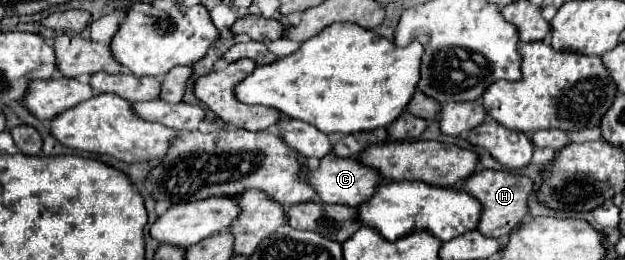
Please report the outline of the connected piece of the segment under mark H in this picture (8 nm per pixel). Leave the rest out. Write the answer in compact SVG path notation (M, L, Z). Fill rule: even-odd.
M478 170L472 178L466 180L464 190L470 192L474 198L478 198L478 202L482 202L482 206L484 206L484 214L482 214L478 230L484 236L508 238L520 224L524 224L524 220L530 214L528 198L534 192L534 182L528 176L522 176L522 174L516 174L516 172Z

